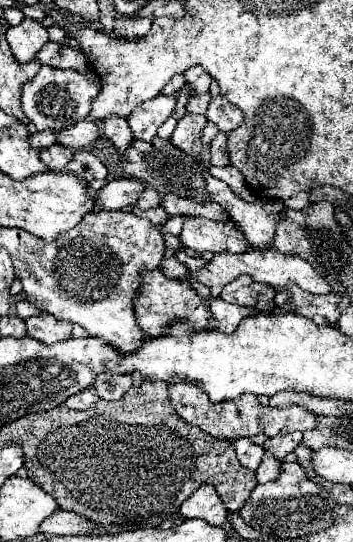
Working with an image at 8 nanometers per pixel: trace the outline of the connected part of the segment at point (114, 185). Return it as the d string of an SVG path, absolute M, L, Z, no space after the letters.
M121 178L109 181L105 189L97 191L93 199L99 209L123 209L135 203L141 191L143 183L137 183L135 179Z

